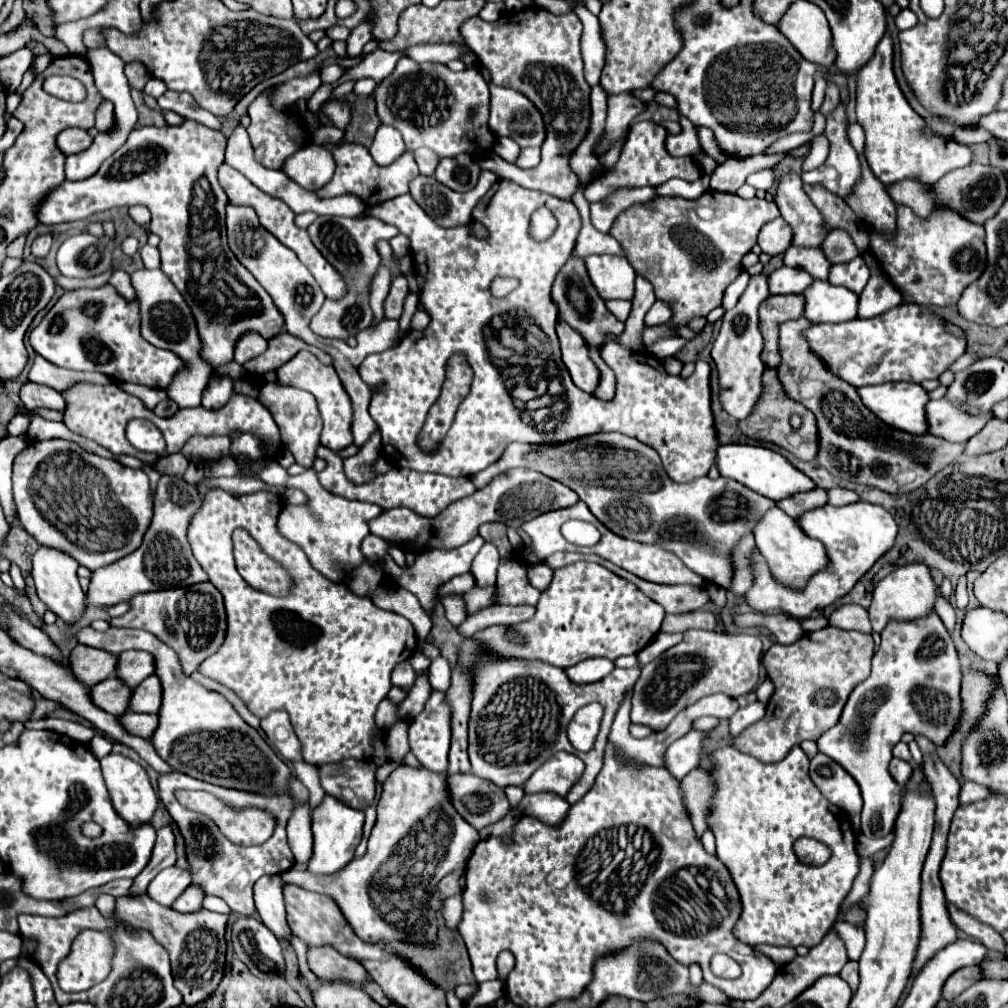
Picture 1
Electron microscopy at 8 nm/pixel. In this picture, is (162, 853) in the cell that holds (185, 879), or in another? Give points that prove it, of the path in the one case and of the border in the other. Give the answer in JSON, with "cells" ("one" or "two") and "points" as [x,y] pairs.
{"cells":"two","points":[[146,893],[151,880],[161,870],[175,865]]}

